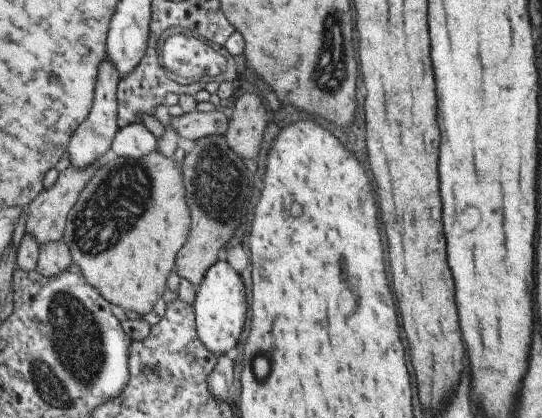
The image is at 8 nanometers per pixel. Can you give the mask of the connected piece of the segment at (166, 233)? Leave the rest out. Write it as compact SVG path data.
M156 150L144 159L118 156L106 166L96 169L94 178L86 183L77 206L70 211L63 239L73 252L74 263L105 299L126 313L152 313L168 289L168 277L177 266L176 257L186 245L192 225L184 179L182 164L160 151Z

